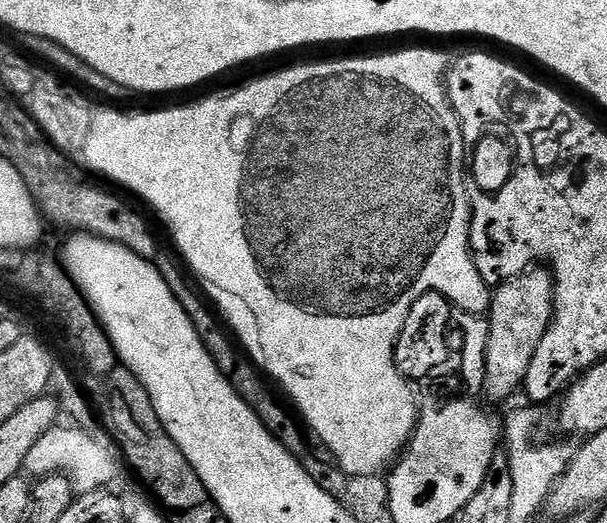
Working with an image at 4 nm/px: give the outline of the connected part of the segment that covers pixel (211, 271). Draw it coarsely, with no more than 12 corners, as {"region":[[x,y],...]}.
{"region":[[437,50],[98,109],[86,164],[245,302],[347,472],[490,312]]}

